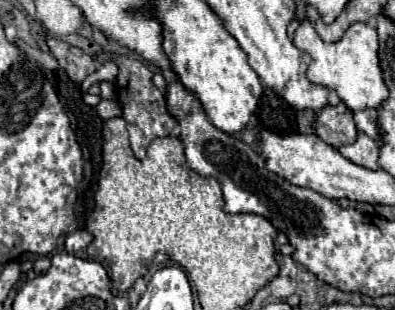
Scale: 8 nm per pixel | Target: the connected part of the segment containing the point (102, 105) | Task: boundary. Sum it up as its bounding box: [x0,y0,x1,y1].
[96,100,122,120]

